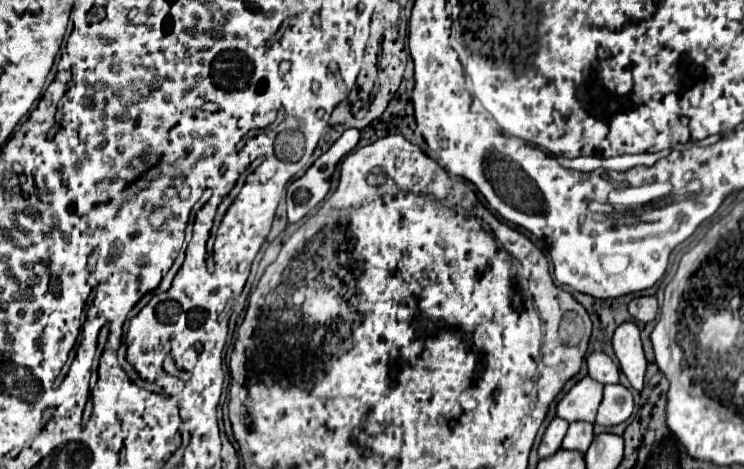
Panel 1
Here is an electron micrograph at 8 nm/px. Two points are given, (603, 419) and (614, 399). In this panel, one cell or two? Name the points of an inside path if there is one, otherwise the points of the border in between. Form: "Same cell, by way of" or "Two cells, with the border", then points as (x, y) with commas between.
Same cell, by way of (607, 407)

